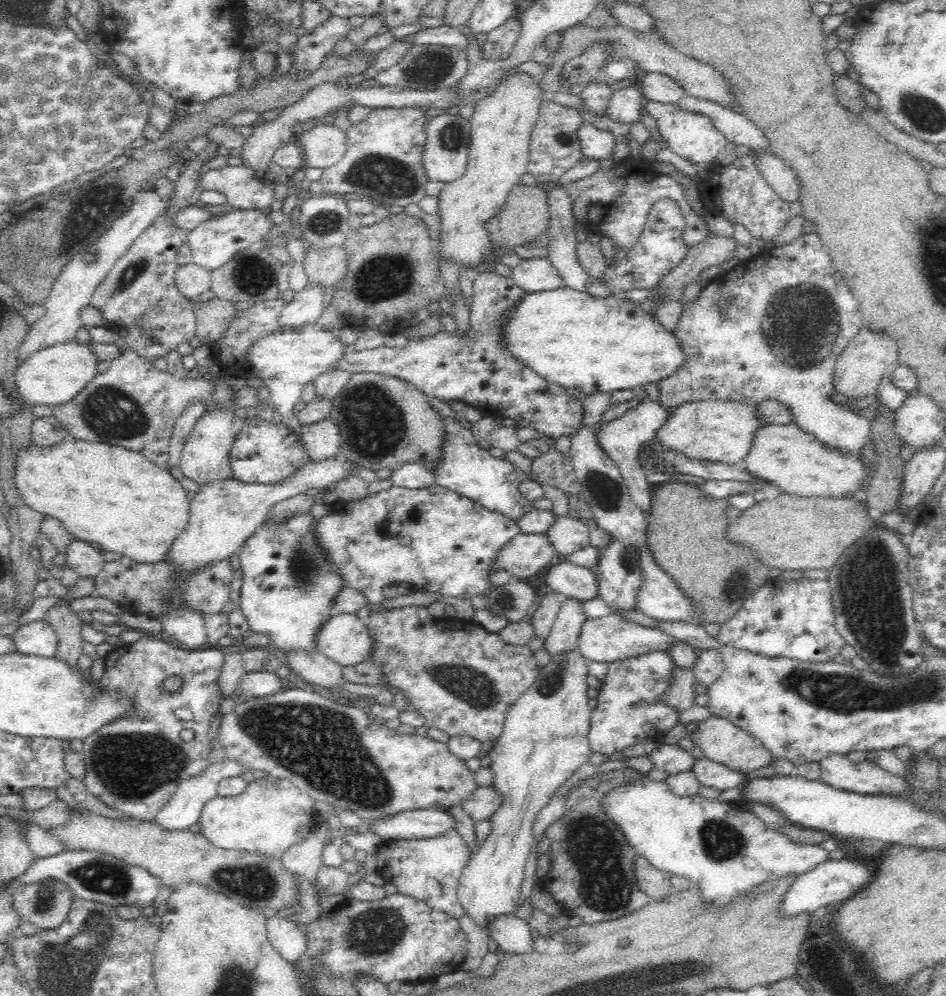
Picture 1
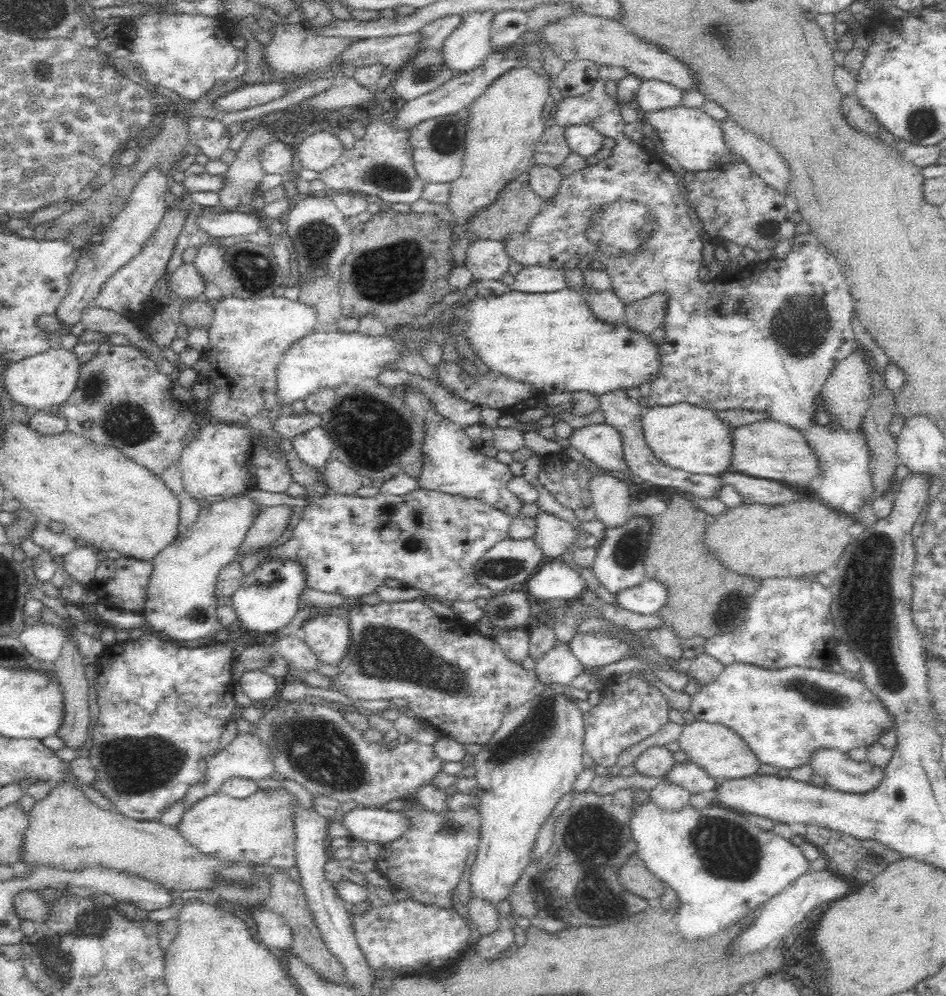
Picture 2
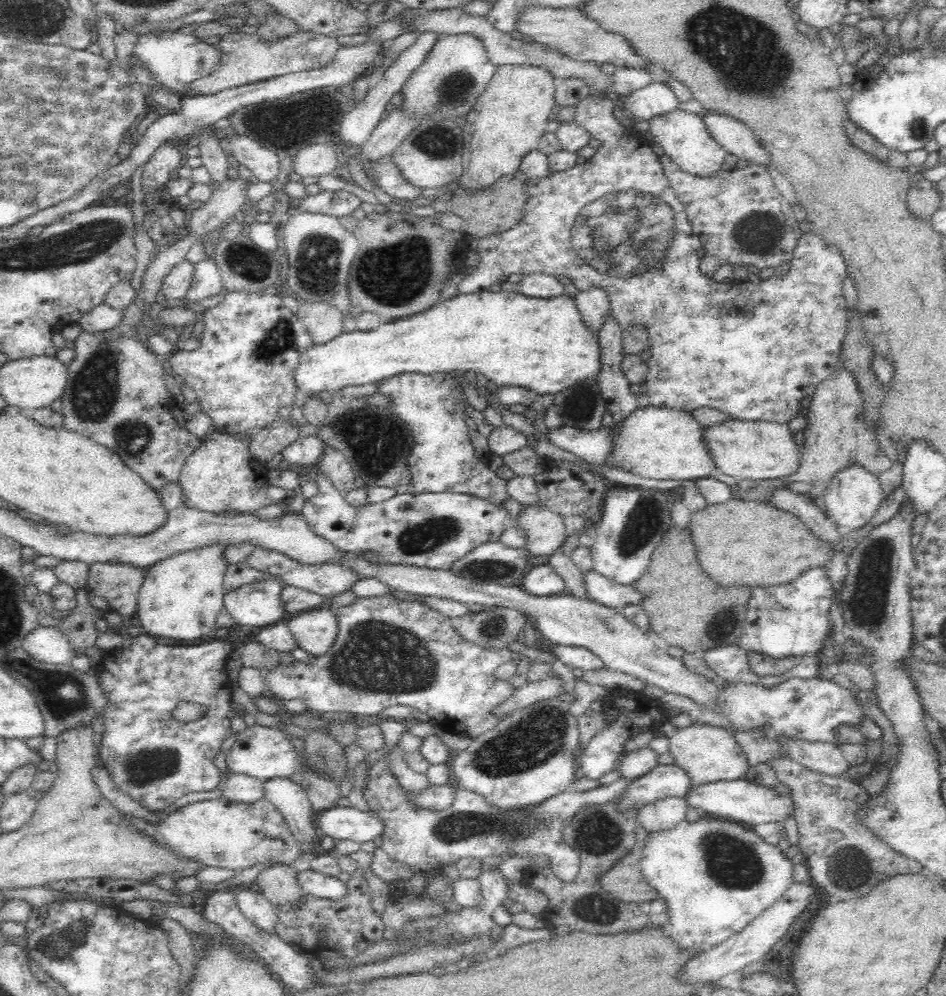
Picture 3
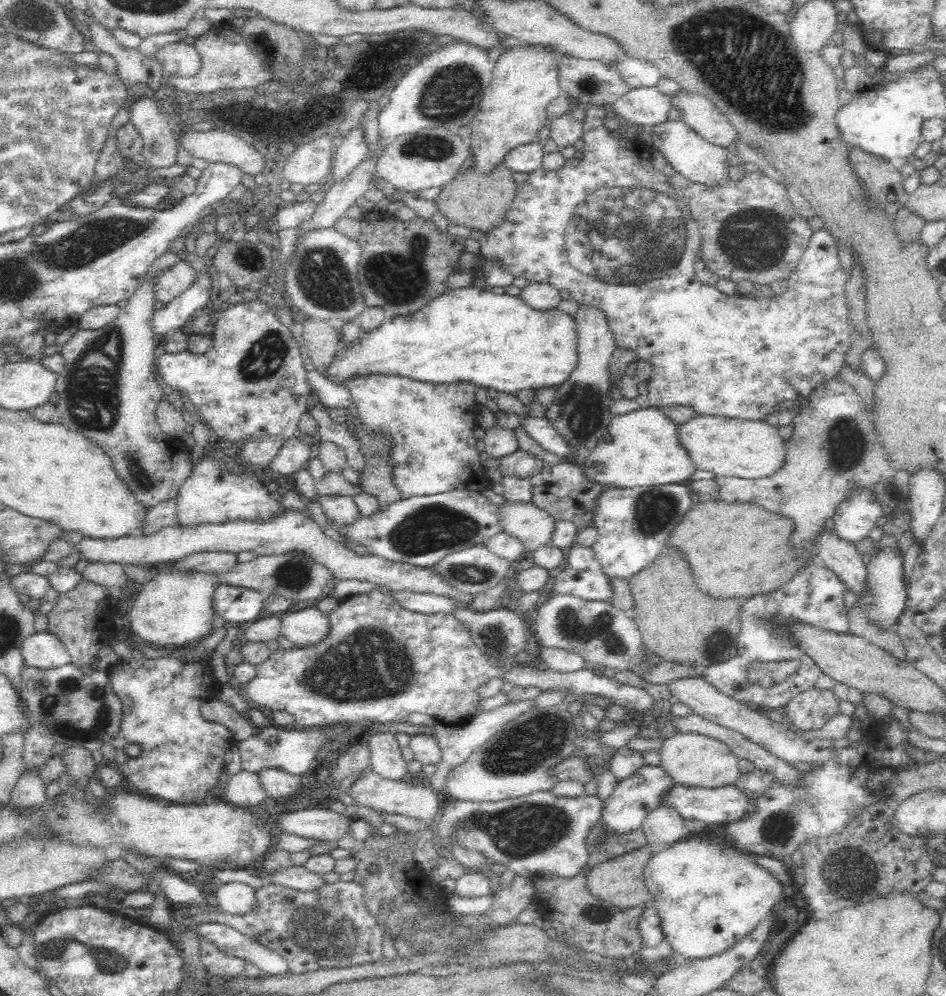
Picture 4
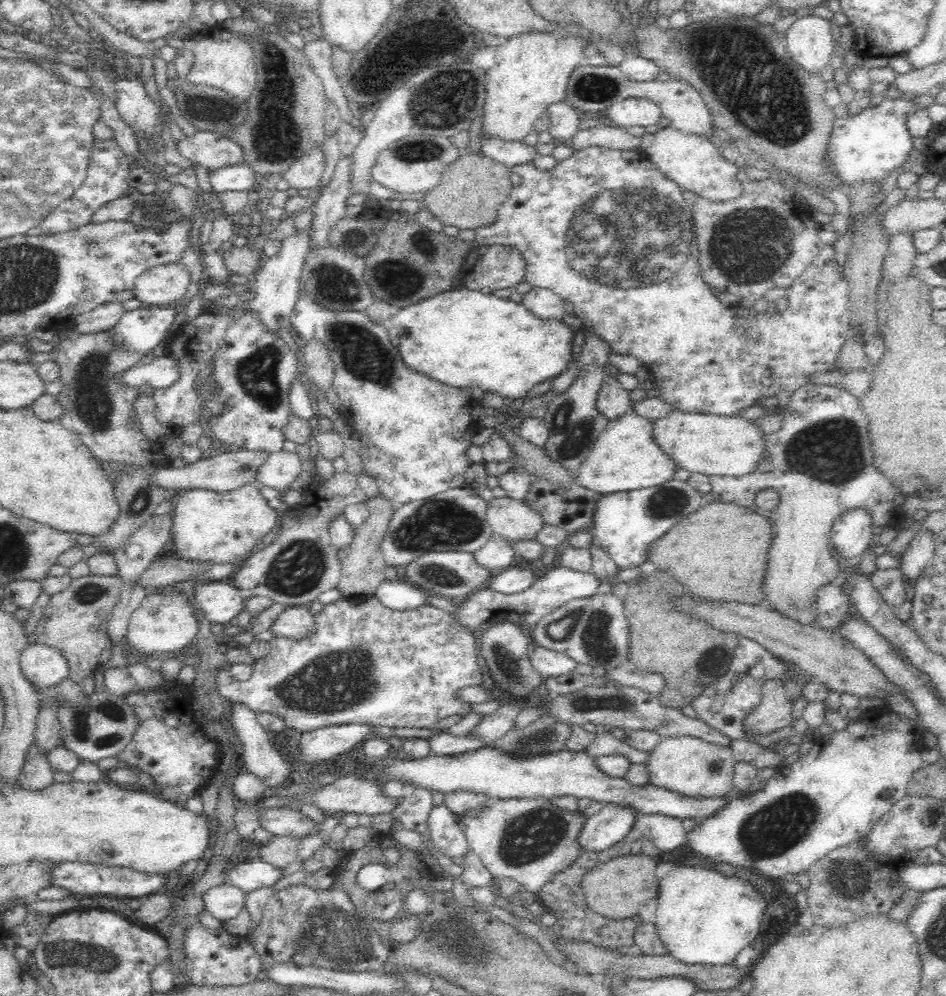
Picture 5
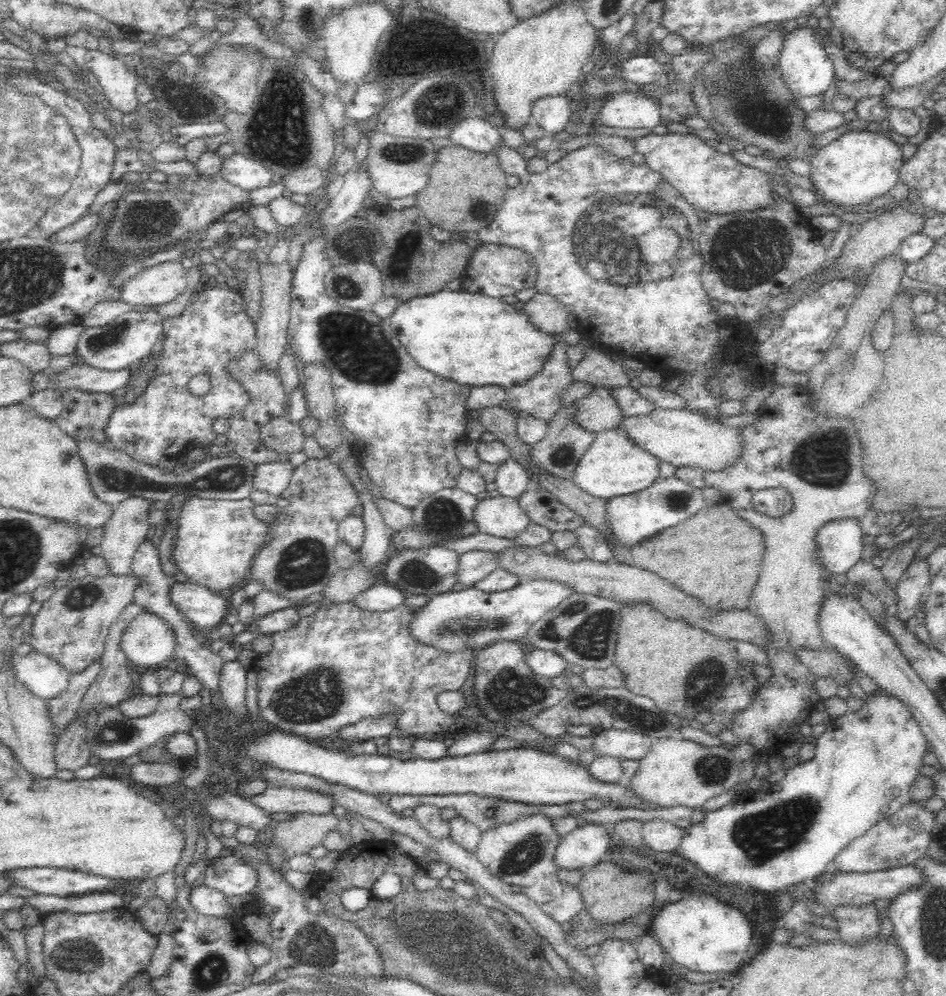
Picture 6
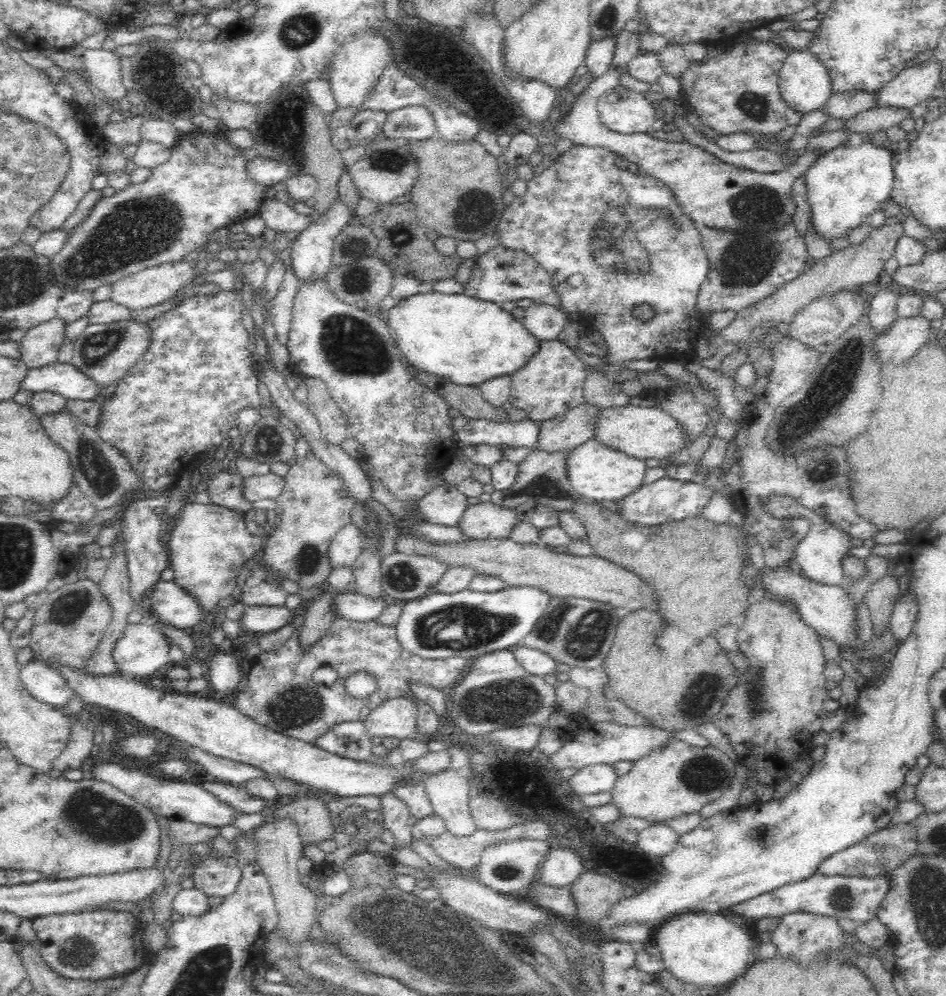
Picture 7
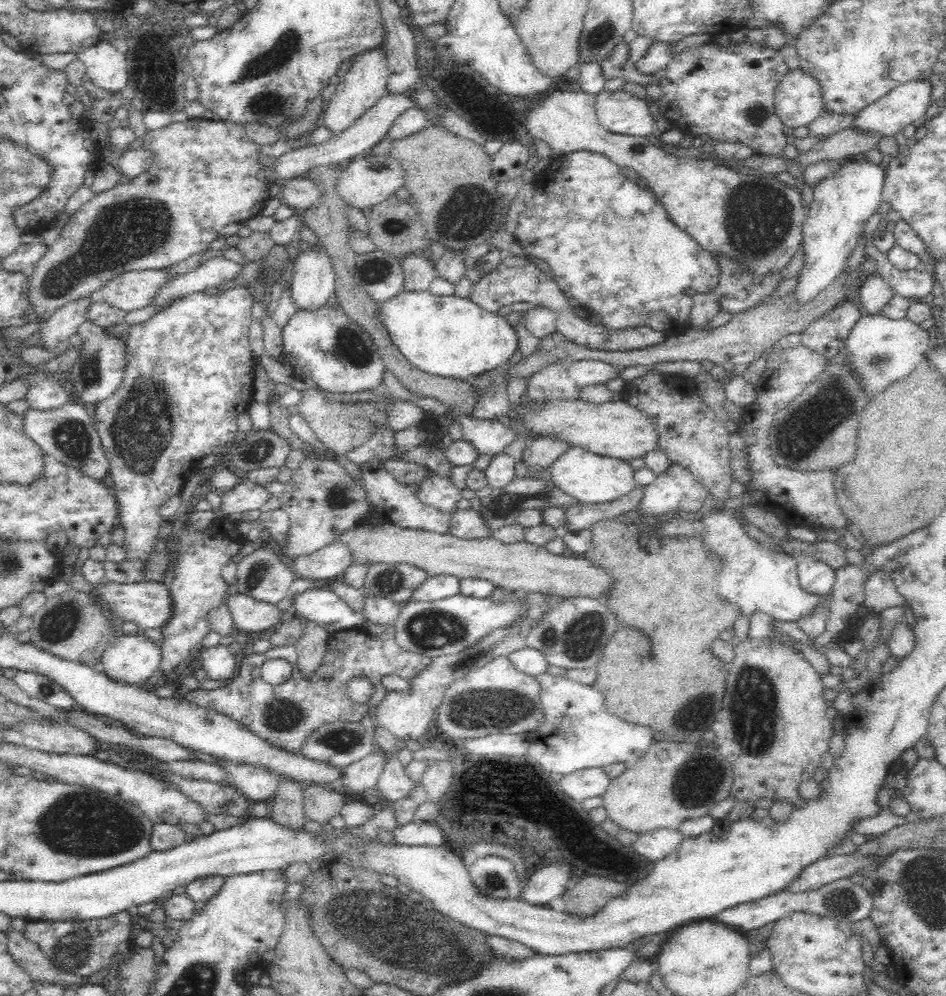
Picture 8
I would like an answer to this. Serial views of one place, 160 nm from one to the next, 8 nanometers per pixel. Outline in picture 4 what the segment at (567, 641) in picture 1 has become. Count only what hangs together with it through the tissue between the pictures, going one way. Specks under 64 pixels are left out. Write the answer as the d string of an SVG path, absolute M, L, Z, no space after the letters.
M534 699L508 700L506 704L502 704L498 706L498 708L494 708L494 710L480 712L468 720L463 721L461 724L445 725L442 722L438 722L438 724L433 727L433 736L435 736L438 741L438 746L441 750L441 759L437 762L436 766L432 766L429 770L430 778L428 779L428 784L432 787L432 791L441 796L445 796L446 775L453 768L462 764L476 748L482 746L491 736L494 736L501 728L504 728L507 722L518 718L518 716L524 714L527 710L534 708L534 706L536 706Z

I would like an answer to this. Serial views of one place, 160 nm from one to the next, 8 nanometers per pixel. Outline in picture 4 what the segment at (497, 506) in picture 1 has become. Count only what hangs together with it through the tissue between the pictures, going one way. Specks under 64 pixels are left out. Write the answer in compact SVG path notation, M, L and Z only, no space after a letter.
M358 376L343 384L350 389L364 427L374 432L390 431L394 439L392 471L402 498L460 489L484 494L484 490L497 489L486 476L488 465L480 462L473 434L475 411L480 406L475 399L476 384L429 383L405 376Z

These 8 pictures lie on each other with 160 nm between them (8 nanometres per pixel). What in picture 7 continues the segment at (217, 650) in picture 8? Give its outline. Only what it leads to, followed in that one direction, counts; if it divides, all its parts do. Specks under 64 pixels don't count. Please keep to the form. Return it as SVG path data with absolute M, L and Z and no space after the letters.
M237 653L214 654L207 662L210 673L210 685L217 697L236 696L238 698L238 686L242 680L241 668L236 661Z

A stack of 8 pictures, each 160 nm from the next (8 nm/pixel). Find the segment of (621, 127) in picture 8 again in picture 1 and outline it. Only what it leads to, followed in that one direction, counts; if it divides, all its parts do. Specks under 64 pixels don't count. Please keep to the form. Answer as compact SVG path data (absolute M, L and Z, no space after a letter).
M646 72L641 83L643 95L648 100L677 104L678 100L685 96L683 88L662 72Z

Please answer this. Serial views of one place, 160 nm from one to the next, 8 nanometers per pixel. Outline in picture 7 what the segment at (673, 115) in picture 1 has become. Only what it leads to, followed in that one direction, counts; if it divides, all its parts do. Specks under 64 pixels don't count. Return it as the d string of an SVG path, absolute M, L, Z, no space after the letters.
M614 64L600 76L595 78L580 94L577 96L576 102L572 104L569 110L570 114L560 120L554 128L554 133L562 139L572 141L574 144L589 144L598 145L613 153L620 153L628 159L630 163L636 164L640 170L646 174L656 177L674 192L678 205L684 210L686 215L692 217L694 222L702 222L710 227L729 228L729 229L748 229L748 231L755 231L756 229L767 229L770 225L781 225L792 221L792 216L795 213L796 202L793 199L792 186L794 180L798 178L803 172L821 155L824 148L805 148L796 157L793 163L788 164L781 170L765 172L756 172L748 168L742 168L728 164L720 160L716 155L706 151L706 149L694 145L690 142L666 142L666 140L658 140L654 138L649 132L621 134L620 132L608 131L597 117L597 102L598 98L602 96L606 90L620 85L620 76L626 74L627 68L617 68Z

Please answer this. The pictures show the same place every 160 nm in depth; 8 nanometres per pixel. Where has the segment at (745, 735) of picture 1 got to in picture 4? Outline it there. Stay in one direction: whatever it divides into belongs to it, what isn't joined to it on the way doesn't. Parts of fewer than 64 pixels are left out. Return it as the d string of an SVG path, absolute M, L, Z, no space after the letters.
M676 732L663 739L659 748L660 765L674 778L676 784L684 786L714 788L735 784L742 772L739 756L720 739L699 732Z

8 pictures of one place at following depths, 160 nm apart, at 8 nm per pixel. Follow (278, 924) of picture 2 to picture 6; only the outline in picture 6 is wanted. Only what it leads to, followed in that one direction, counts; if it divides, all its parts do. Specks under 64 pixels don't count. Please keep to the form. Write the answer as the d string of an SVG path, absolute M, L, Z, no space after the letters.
M205 884L191 890L190 903L200 914L214 918L224 918L236 912L236 907L230 904L228 895Z

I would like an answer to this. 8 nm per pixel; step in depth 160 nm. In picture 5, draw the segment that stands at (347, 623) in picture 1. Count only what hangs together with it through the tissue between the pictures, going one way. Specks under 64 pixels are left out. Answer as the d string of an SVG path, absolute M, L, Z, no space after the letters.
M308 606L286 607L279 618L270 626L274 636L284 636L296 641L316 632L316 619Z

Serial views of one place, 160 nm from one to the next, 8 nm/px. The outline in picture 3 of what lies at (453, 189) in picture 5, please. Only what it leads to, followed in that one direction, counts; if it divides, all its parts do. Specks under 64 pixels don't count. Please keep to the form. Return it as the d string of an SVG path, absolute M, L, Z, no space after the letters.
M506 175L482 193L468 195L456 190L450 212L463 219L461 230L467 237L486 238L508 230L518 224L520 220L524 220L524 211L527 210L530 198L525 182L521 182L512 175Z

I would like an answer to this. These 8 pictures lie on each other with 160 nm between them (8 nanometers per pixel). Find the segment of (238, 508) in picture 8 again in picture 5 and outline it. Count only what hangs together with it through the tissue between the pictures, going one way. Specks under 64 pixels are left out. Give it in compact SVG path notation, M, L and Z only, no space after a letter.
M280 449L271 453L266 462L260 466L256 483L259 486L274 488L282 494L296 481L300 470L300 456L296 451L286 452Z

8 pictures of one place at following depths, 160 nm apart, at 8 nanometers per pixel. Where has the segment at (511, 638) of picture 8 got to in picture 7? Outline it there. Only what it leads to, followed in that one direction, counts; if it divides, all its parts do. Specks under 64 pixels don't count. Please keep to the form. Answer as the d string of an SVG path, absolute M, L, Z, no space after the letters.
M391 698L368 713L363 720L370 738L406 738L415 732L416 705L405 698Z

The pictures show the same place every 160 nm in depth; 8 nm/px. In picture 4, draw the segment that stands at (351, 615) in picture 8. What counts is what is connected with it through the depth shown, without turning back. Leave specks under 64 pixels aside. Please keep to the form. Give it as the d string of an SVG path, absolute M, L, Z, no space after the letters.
M392 592L392 597L407 610L418 612L419 614L444 613L453 614L459 607L455 601L441 595Z

